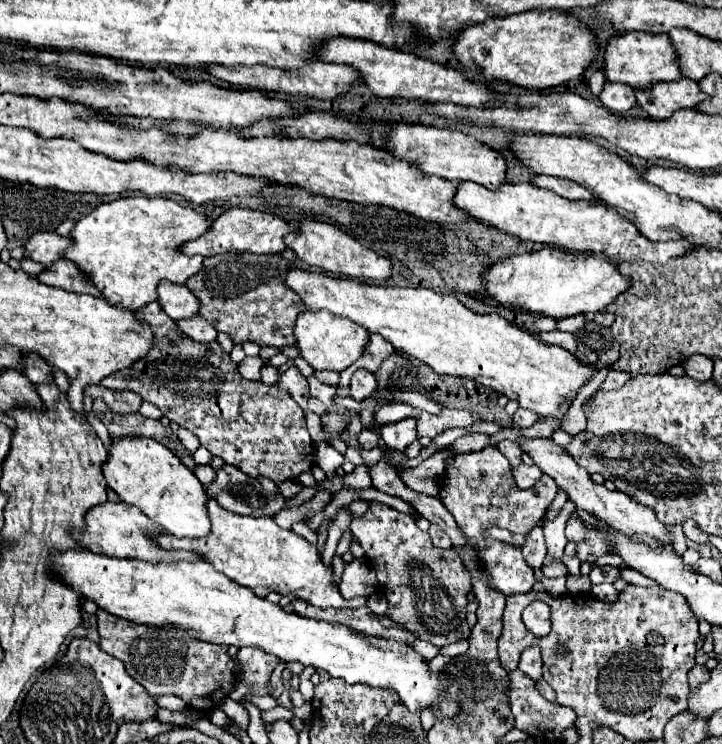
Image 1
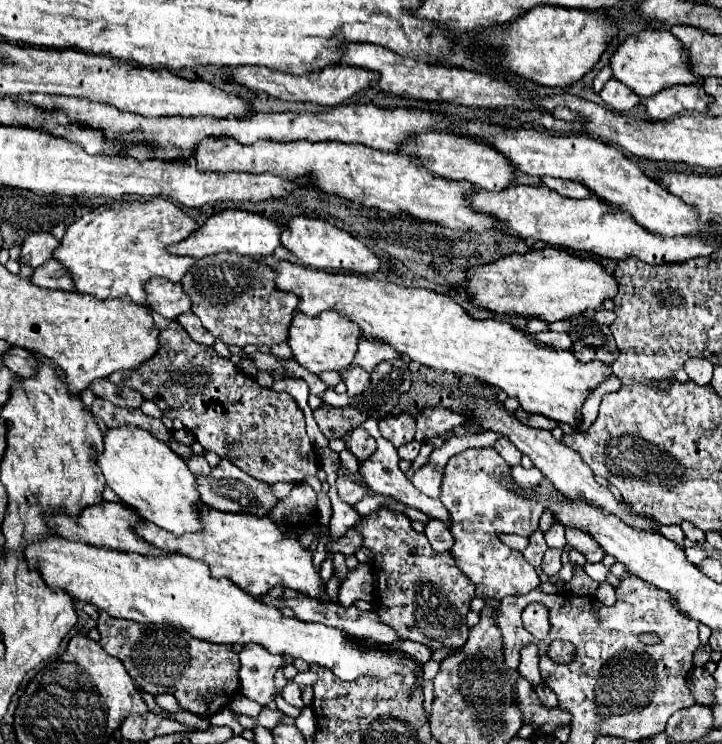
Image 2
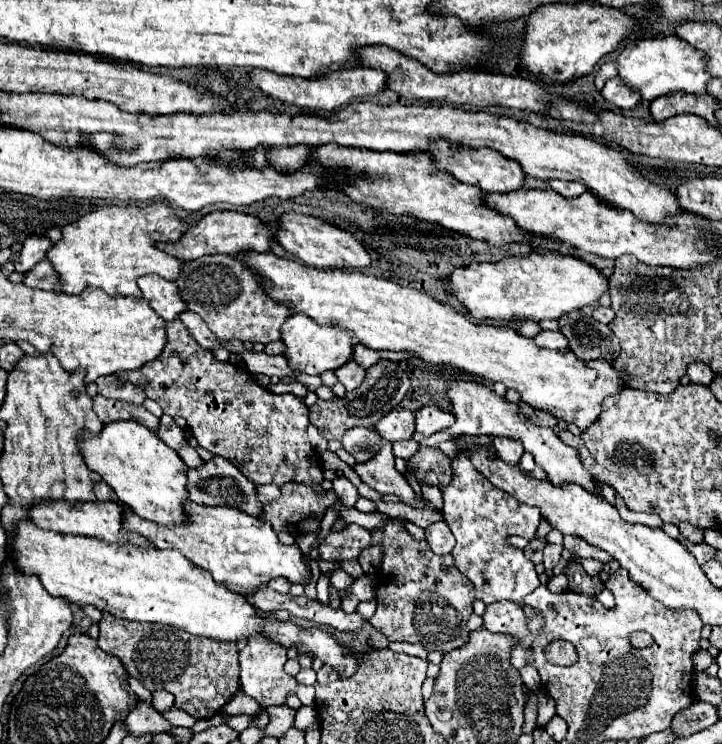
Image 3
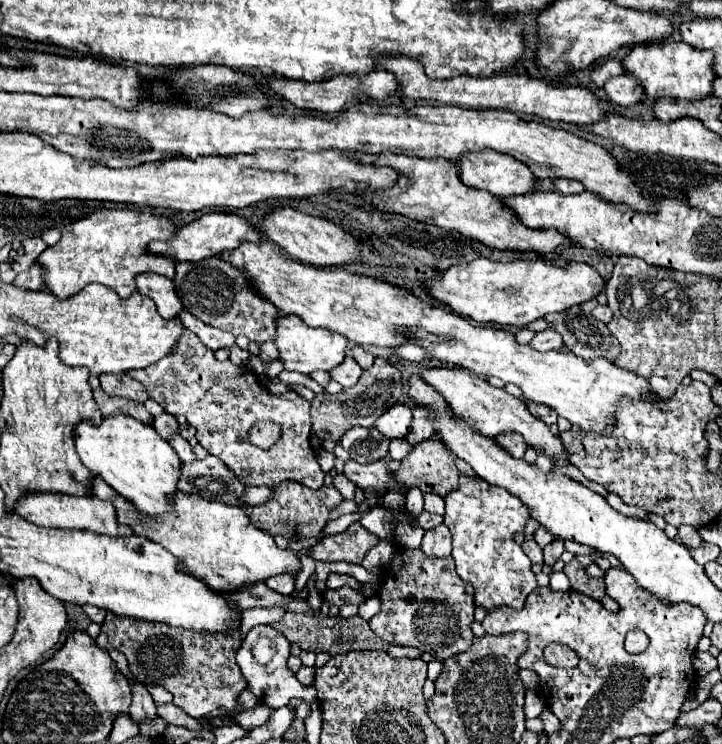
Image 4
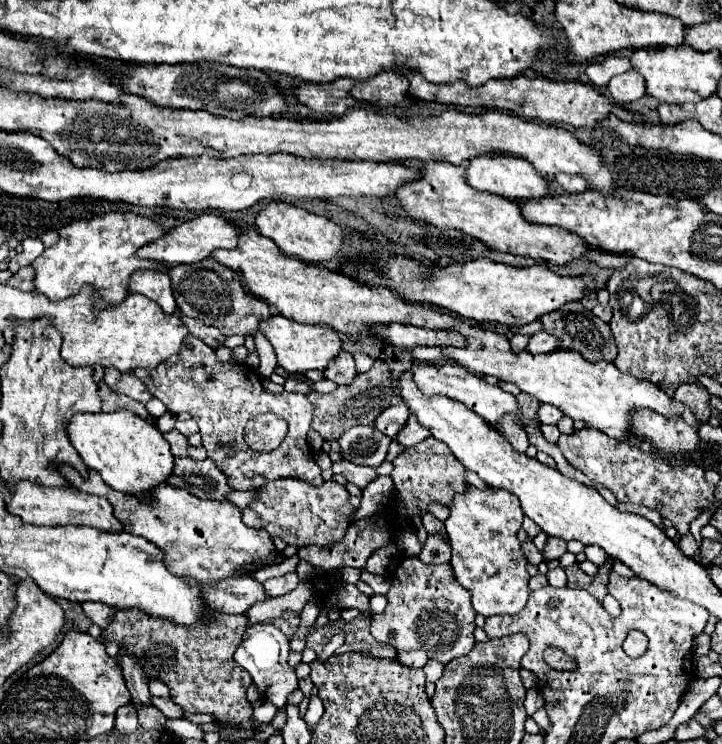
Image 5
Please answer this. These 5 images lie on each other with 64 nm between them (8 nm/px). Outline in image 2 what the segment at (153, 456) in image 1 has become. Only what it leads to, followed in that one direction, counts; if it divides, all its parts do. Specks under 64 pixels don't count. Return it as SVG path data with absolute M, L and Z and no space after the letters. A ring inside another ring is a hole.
M120 426L116 430L110 428L104 436L104 454L98 464L108 486L124 504L136 508L144 520L154 522L176 536L202 532L200 492L196 490L196 478L188 470L186 462L176 456L168 444L136 426Z

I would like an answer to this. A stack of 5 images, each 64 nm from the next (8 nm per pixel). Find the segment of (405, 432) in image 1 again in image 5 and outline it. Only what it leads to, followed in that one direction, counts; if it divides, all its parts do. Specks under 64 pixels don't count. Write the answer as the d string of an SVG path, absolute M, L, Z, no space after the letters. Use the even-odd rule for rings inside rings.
M400 402L400 404L396 404L396 406L386 408L386 410L376 418L376 424L374 424L374 426L376 426L382 434L386 434L386 436L390 436L390 438L396 438L398 432L406 426L408 418L410 418L410 408L408 408L404 402Z

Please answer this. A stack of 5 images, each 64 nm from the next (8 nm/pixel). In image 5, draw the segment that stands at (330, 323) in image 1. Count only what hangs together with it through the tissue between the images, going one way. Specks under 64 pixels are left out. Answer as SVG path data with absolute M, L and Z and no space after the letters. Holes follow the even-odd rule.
M274 314L270 320L262 324L262 332L276 350L278 366L282 366L286 372L306 374L308 370L326 370L328 364L334 362L342 352L340 336L328 326L308 326L308 324L300 324L290 318L284 318L280 314Z

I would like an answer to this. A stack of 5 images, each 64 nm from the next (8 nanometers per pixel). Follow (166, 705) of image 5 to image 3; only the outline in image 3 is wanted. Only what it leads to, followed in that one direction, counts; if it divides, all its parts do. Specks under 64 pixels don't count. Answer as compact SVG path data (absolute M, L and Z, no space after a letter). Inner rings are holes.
M172 708L172 710L164 712L164 718L170 720L174 726L186 726L186 728L192 728L192 726L196 724L196 718L192 718L188 712L178 710L178 708Z

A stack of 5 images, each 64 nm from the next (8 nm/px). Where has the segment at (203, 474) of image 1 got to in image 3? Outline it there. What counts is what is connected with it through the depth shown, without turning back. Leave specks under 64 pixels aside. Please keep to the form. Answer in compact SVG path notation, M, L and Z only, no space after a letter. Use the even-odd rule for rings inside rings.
M190 446L182 448L178 454L180 454L180 458L186 462L188 468L198 468L198 464L200 464L200 466L204 464L204 460L200 458L200 454L198 454L194 448L190 448Z

